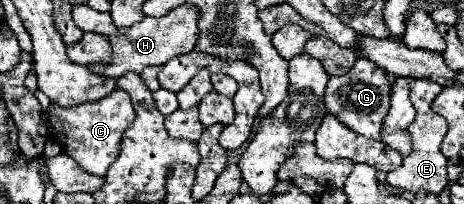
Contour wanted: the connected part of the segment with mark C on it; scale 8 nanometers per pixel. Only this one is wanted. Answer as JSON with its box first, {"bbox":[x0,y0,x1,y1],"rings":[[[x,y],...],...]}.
{"bbox":[47,90,135,176],"rings":[[[113,90],[99,102],[87,102],[71,108],[51,104],[47,108],[49,140],[57,142],[65,154],[75,158],[83,170],[95,176],[105,176],[107,168],[117,160],[123,132],[131,126],[133,120],[135,108],[131,104],[131,96],[123,90]]]}

